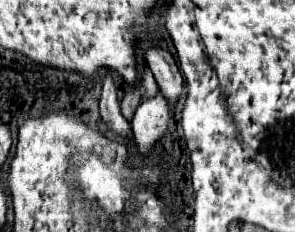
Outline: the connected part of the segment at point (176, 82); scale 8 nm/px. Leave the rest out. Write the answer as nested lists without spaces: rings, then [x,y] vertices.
[[[146,48],[146,62],[158,82],[160,94],[164,94],[168,98],[168,106],[174,108],[182,94],[182,86],[184,86],[182,74],[174,58],[162,48]]]

